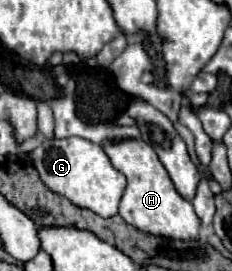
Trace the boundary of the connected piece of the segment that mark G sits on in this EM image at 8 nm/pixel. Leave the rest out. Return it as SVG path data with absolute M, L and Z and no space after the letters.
M77 136L63 138L63 140L51 138L51 140L43 140L41 146L33 150L29 154L29 160L37 168L47 188L69 198L75 206L87 208L103 218L117 214L121 196L125 192L125 176L113 168L109 156L101 146Z

